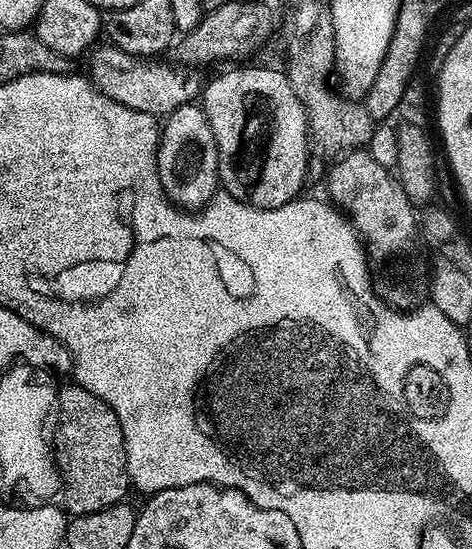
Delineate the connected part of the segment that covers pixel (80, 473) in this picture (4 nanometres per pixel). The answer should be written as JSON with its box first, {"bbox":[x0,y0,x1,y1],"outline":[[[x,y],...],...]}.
{"bbox":[53,381,132,516],"outline":[[[68,381],[63,388],[58,388],[55,397],[57,419],[59,424],[53,427],[53,454],[55,465],[59,469],[61,480],[61,503],[68,516],[97,513],[101,509],[109,509],[113,505],[124,502],[128,498],[127,491],[132,490],[131,478],[127,472],[127,450],[125,437],[121,433],[121,421],[117,421],[117,413],[101,397],[89,393],[89,389],[80,383]]]}

